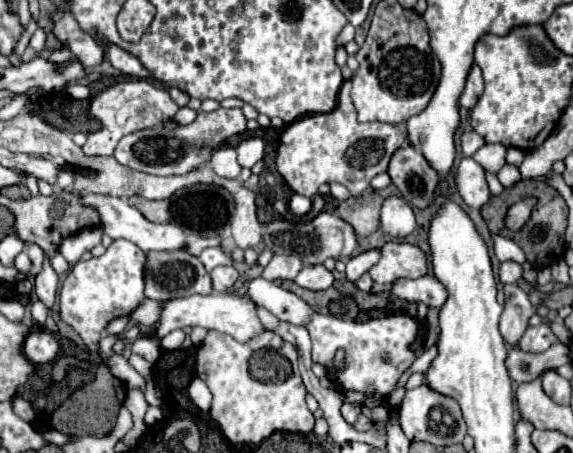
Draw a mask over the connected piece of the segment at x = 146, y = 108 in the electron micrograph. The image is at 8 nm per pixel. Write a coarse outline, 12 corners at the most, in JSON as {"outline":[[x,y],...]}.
{"outline":[[149,80],[117,82],[91,100],[101,130],[83,152],[113,156],[123,136],[173,120],[179,106]]}

